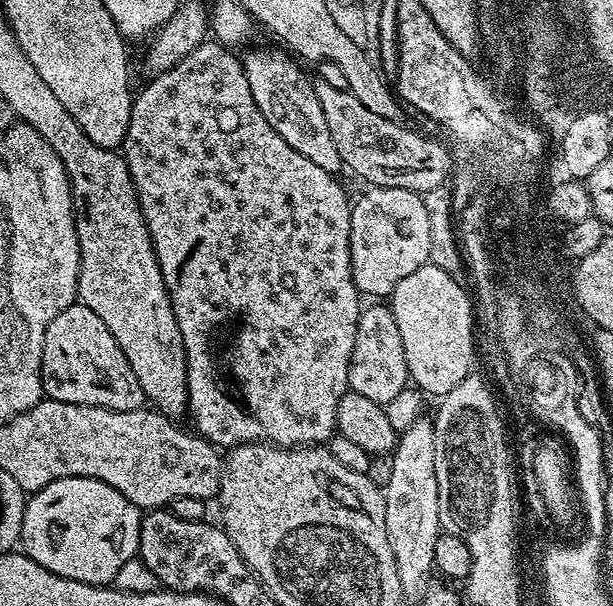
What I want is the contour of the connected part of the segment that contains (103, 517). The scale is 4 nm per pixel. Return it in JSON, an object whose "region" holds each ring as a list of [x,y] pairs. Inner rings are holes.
{"region":[[[63,478],[46,484],[37,494],[25,501],[22,516],[22,532],[19,545],[30,560],[42,564],[54,576],[66,576],[66,580],[78,580],[91,586],[112,586],[126,560],[137,557],[140,549],[140,507],[130,504],[118,488],[102,484],[93,478]]]}

